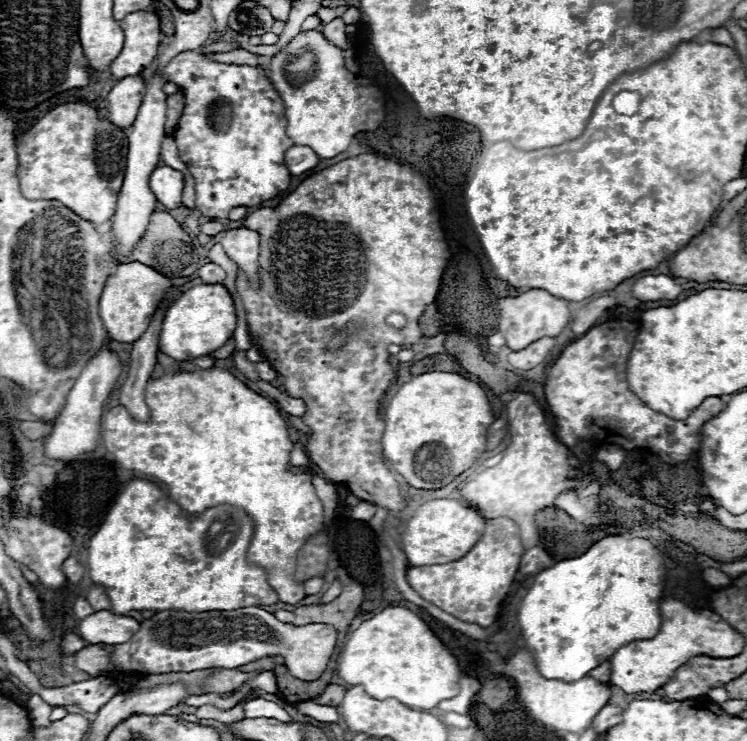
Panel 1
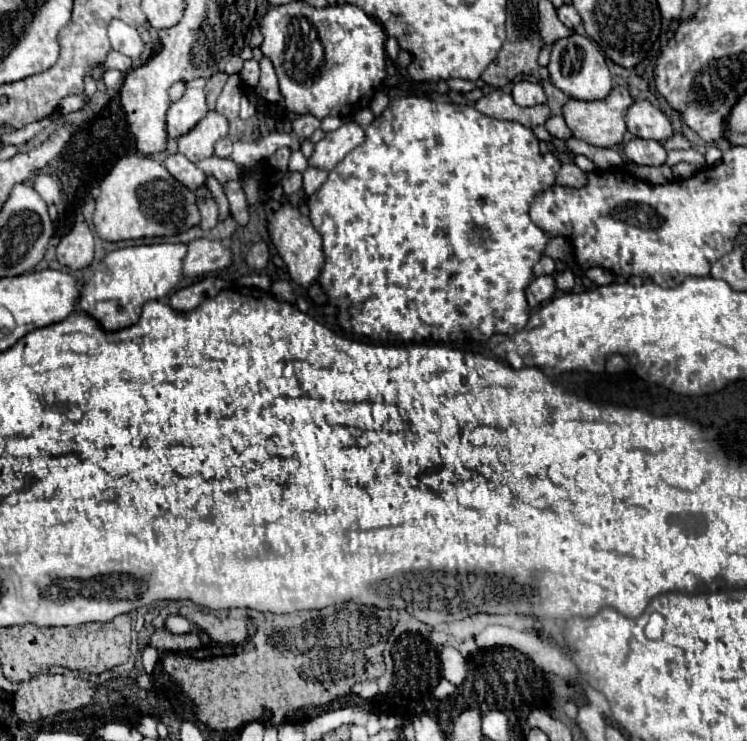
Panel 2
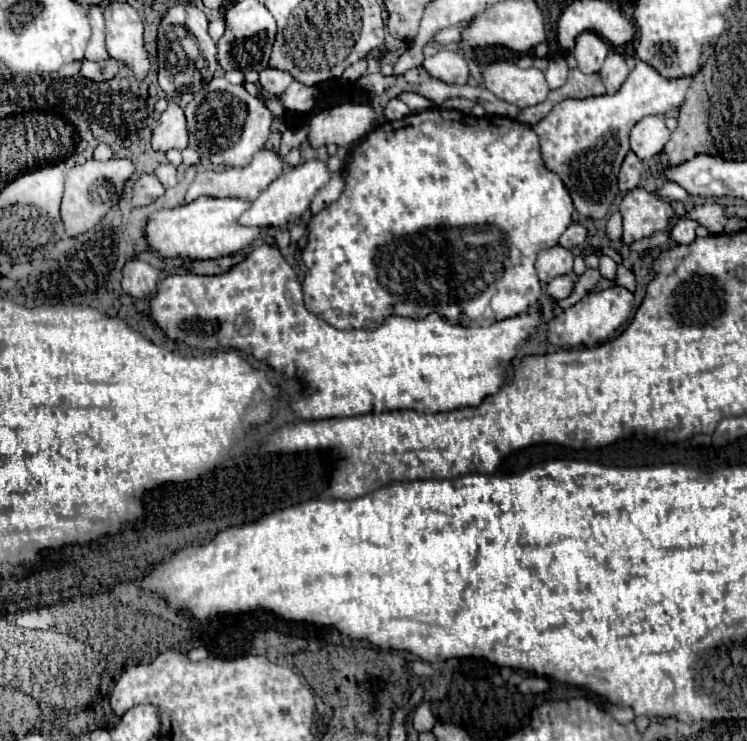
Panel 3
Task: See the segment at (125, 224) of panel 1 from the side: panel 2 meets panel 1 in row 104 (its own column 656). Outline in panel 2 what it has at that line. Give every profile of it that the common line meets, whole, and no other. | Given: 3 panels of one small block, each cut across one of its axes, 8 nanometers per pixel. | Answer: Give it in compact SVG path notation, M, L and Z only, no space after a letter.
M632 138L630 142L626 142L624 154L628 160L644 166L662 166L668 156L662 142L644 140L644 138Z

